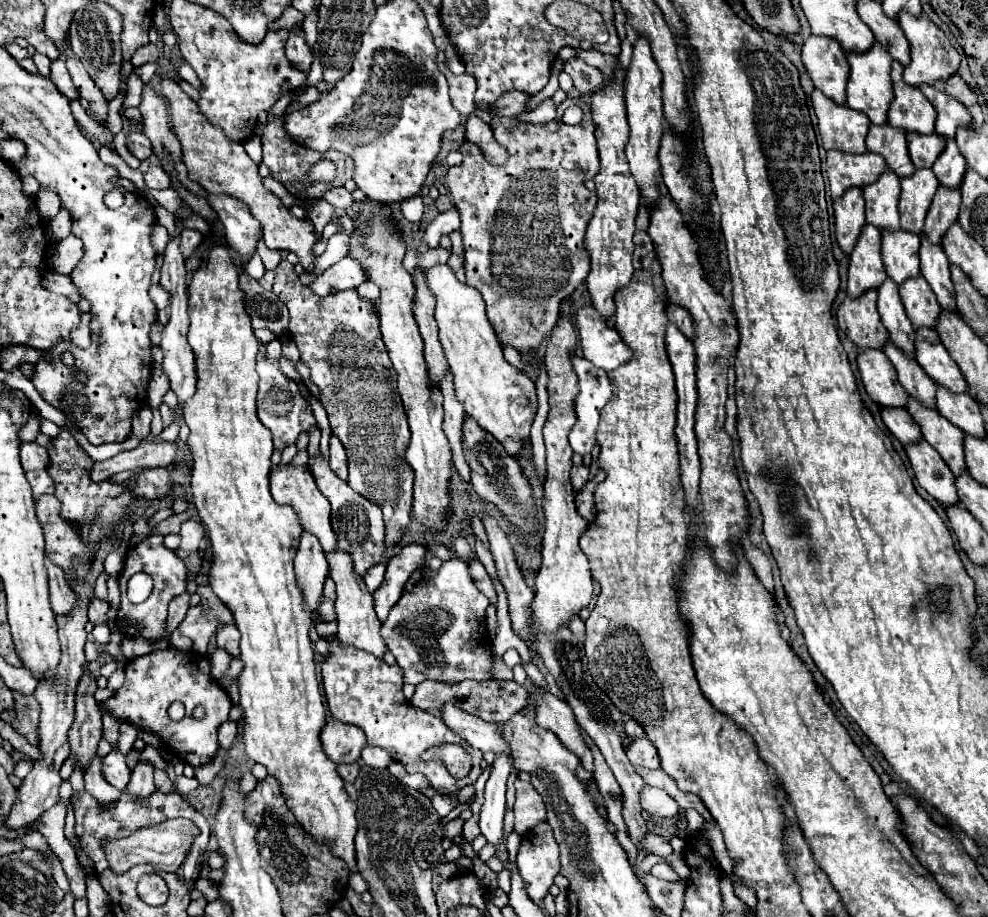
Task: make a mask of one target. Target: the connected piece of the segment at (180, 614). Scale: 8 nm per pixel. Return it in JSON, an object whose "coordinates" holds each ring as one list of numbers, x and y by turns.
{"coordinates":[[185,591,185,594,177,596,171,604,169,604,169,620,167,620,167,634,171,634,173,630,177,630,179,622,185,618,185,612,189,608,189,592]]}

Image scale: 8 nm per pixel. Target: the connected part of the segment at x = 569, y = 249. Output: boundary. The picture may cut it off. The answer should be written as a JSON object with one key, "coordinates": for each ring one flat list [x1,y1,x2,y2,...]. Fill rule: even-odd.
{"coordinates":[[567,98,561,104,559,120,565,108,573,104,583,108,583,122,577,126,561,124,557,134,545,132,540,124,519,124,513,118,495,118,495,138,509,152,507,164,485,166,485,156,479,146,465,141,459,148,463,164,451,166,445,176,445,184,461,216,467,284,481,292,487,304,489,322,493,324,499,342,511,344,521,352,539,348,547,332,559,320,561,302,571,296,589,274,589,254,583,246,583,238,593,216,597,196,583,186,583,180,591,180,599,170,599,154,591,108,581,98]]}

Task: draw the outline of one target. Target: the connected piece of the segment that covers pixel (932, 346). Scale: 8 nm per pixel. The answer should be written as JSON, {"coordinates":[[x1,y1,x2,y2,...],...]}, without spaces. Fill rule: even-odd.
{"coordinates":[[933,328,915,330,915,360,933,378,933,382,949,388,951,392,967,392,967,382,949,356]]}

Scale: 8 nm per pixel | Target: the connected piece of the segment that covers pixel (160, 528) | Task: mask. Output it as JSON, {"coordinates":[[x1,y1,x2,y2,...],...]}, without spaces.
{"coordinates":[[183,512,183,514,173,514,171,518,163,520,161,524,157,524,153,528,151,534,161,534,161,536,167,536,167,534,179,534,179,526,183,520,187,520,191,514,189,512]]}

